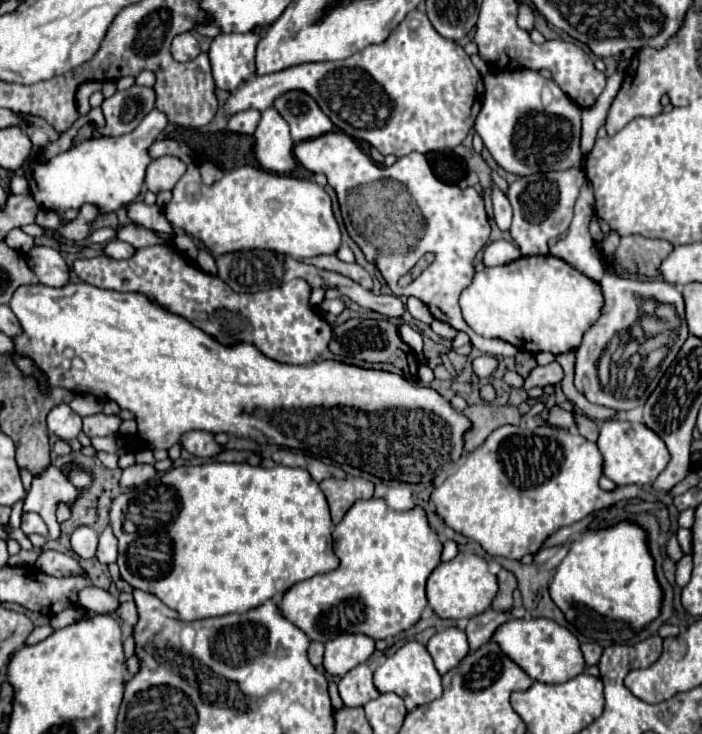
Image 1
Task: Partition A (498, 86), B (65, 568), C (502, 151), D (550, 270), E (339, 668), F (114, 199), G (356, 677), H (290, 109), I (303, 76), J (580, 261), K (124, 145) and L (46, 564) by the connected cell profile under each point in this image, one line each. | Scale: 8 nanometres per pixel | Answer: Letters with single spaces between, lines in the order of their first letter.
A C
B L
D
E
F K
G
H
I
J

